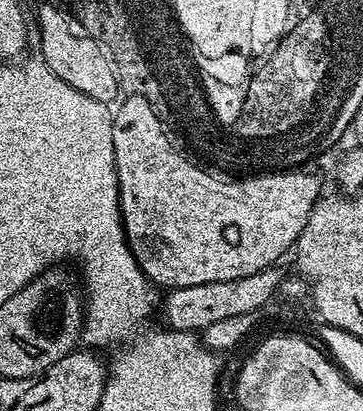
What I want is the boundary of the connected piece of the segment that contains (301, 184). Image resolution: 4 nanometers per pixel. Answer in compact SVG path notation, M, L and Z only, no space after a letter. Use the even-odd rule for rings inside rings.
M126 97L115 106L112 119L120 210L128 246L132 248L138 267L142 267L153 286L165 285L165 290L171 291L238 279L242 275L254 275L273 268L276 260L287 249L291 250L302 235L310 211L322 196L319 179L312 173L291 171L286 178L264 177L264 181L212 181L212 176L200 173L200 169L192 169L188 161L180 161L181 154L175 144L170 143L165 118L159 116L155 106L145 97Z

